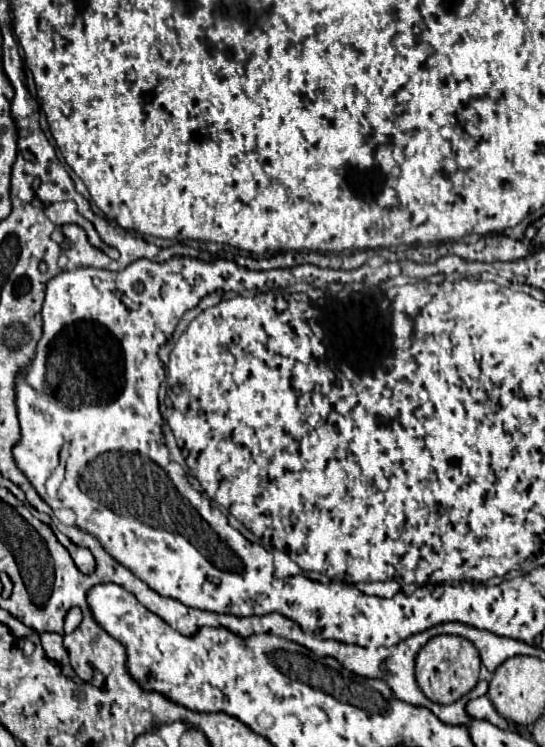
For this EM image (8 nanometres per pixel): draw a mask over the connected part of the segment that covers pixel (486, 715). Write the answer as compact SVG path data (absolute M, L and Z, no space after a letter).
M486 695L468 701L466 713L474 719L484 719L484 721L492 721L492 723L506 723L506 719L502 715L498 715L498 711L494 709L494 705L490 703L490 699Z

